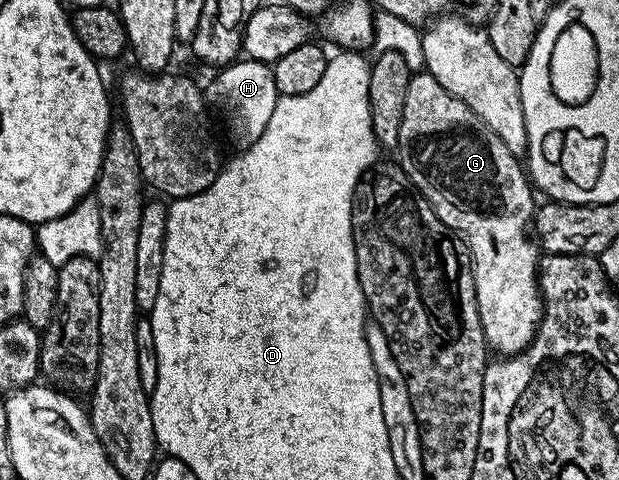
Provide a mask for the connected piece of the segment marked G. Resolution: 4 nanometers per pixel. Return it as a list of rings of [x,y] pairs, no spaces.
[[[426,70],[416,71],[409,82],[397,155],[398,163],[415,183],[416,190],[431,203],[437,218],[456,232],[471,251],[477,310],[481,314],[488,349],[495,351],[496,348],[499,351],[496,353],[504,357],[524,352],[543,319],[543,298],[537,275],[541,252],[529,235],[529,225],[537,209],[536,193],[520,157],[513,155],[509,146],[505,146],[505,142],[501,142],[501,138],[497,138],[497,134],[477,118],[461,98],[449,94],[449,90]]]

